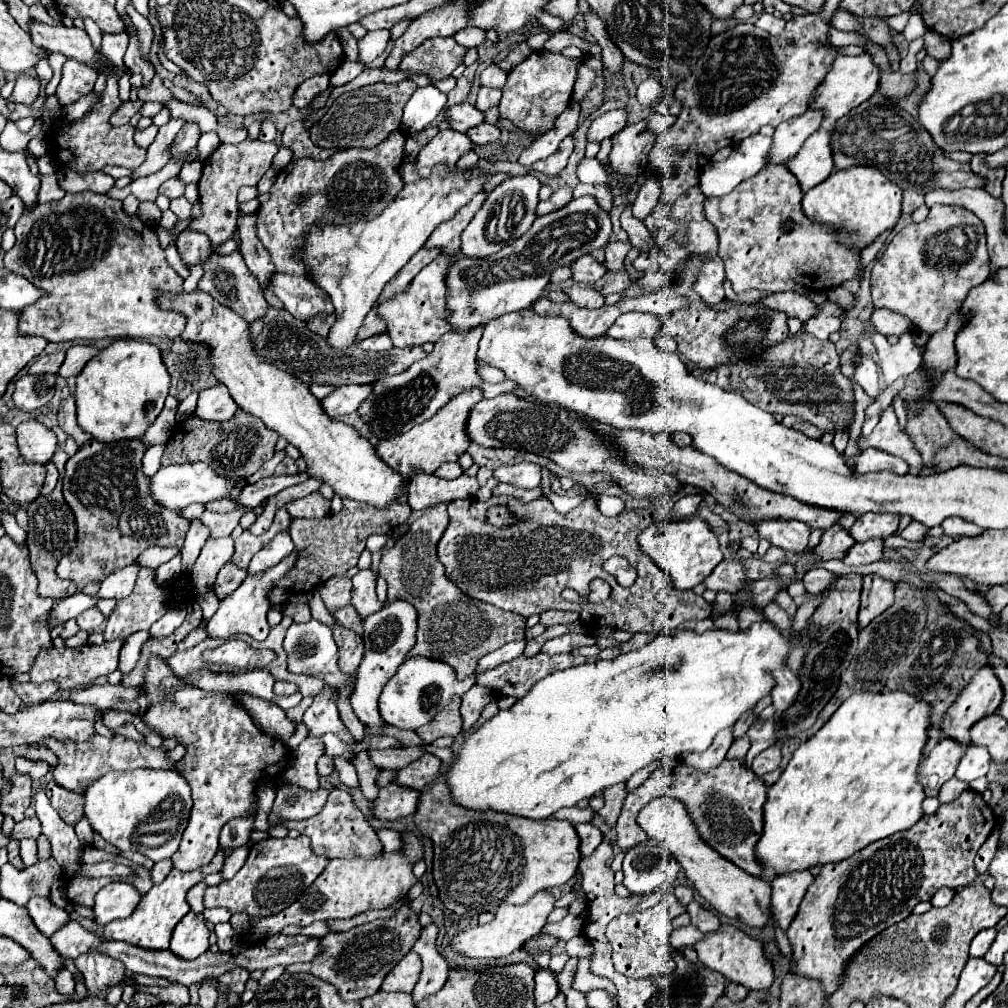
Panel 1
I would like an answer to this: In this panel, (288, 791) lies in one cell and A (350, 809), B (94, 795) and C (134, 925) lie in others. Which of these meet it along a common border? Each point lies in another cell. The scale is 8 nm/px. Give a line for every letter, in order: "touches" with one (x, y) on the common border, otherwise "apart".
A: touches (305, 818)
B: touches (190, 810)
C: touches (199, 867)

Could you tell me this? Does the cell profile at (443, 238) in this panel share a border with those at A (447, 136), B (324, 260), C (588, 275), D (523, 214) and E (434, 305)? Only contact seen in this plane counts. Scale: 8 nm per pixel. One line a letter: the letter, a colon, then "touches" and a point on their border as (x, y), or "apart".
A: apart
B: touches (453, 215)
C: apart
D: touches (471, 220)
E: touches (450, 254)

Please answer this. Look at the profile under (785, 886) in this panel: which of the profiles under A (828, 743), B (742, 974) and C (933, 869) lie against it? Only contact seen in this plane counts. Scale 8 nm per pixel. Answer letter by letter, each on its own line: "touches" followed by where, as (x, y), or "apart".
A: touches (793, 871)
B: apart
C: touches (799, 904)

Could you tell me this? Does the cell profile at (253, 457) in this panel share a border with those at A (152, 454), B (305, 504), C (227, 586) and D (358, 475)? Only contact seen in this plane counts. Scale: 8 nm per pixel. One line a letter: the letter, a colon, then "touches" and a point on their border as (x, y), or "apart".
A: touches (163, 453)
B: apart
C: apart
D: touches (260, 420)

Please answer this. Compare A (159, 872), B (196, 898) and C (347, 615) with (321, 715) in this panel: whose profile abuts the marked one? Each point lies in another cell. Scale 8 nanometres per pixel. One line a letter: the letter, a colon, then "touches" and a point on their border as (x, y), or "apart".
A: apart
B: apart
C: apart

